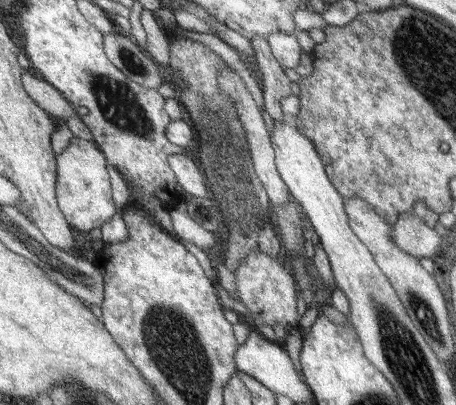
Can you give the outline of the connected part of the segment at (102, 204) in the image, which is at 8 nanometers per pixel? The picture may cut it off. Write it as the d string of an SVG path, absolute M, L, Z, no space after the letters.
M73 137L64 153L58 155L59 202L70 223L79 230L91 232L113 218L117 205L109 174L110 160L97 142Z

